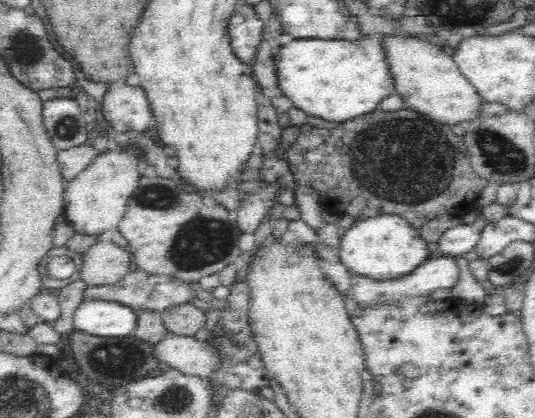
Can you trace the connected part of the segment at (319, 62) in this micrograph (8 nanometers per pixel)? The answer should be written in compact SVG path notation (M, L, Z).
M367 33L356 38L330 39L293 39L288 44L281 46L279 51L279 63L277 63L277 75L279 76L279 88L282 93L293 101L293 105L302 109L311 119L327 119L327 121L351 121L373 113L380 109L381 103L397 93L395 76L390 67L388 48L385 47L385 39L390 37L385 33Z

